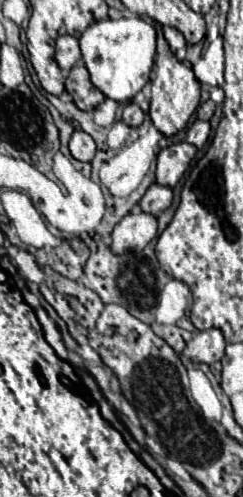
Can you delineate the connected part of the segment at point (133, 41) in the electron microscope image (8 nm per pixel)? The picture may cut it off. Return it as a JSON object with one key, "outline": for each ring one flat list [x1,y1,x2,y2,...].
{"outline":[[123,16,117,20,99,20,91,24,79,38,83,61,91,82,115,102,131,102,137,92,149,82,153,54,155,54,155,28,145,18]]}

